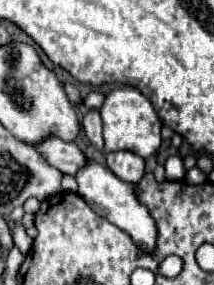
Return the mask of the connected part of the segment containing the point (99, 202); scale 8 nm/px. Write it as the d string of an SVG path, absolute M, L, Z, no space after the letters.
M88 160L88 164L84 164L84 168L80 168L80 172L76 172L76 180L78 180L78 194L86 200L86 204L98 216L116 224L118 228L128 232L140 248L152 252L152 248L156 244L156 224L154 224L150 212L138 202L136 194L134 194L136 184L122 182L120 178L116 178L108 168L104 168L96 160Z

